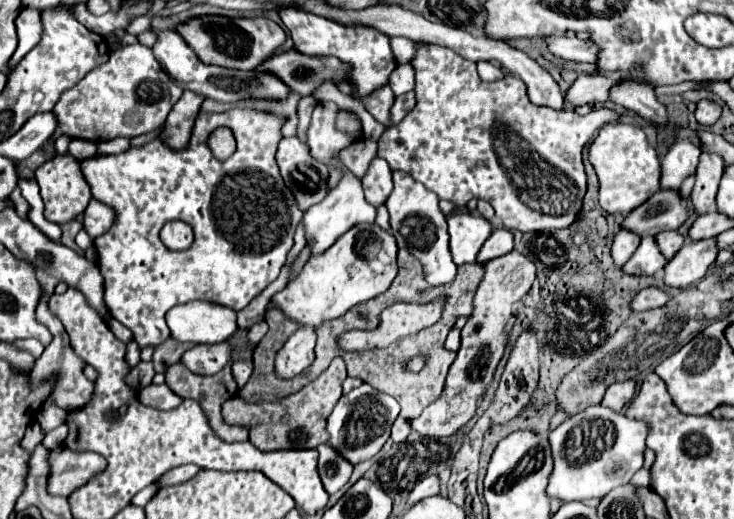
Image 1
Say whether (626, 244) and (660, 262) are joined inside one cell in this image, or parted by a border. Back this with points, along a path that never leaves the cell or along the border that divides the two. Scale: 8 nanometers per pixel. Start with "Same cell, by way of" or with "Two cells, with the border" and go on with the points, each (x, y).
Two cells, with the border (622, 267), (626, 265), (626, 262), (634, 255), (634, 252), (638, 249), (638, 246), (641, 242), (641, 237)

